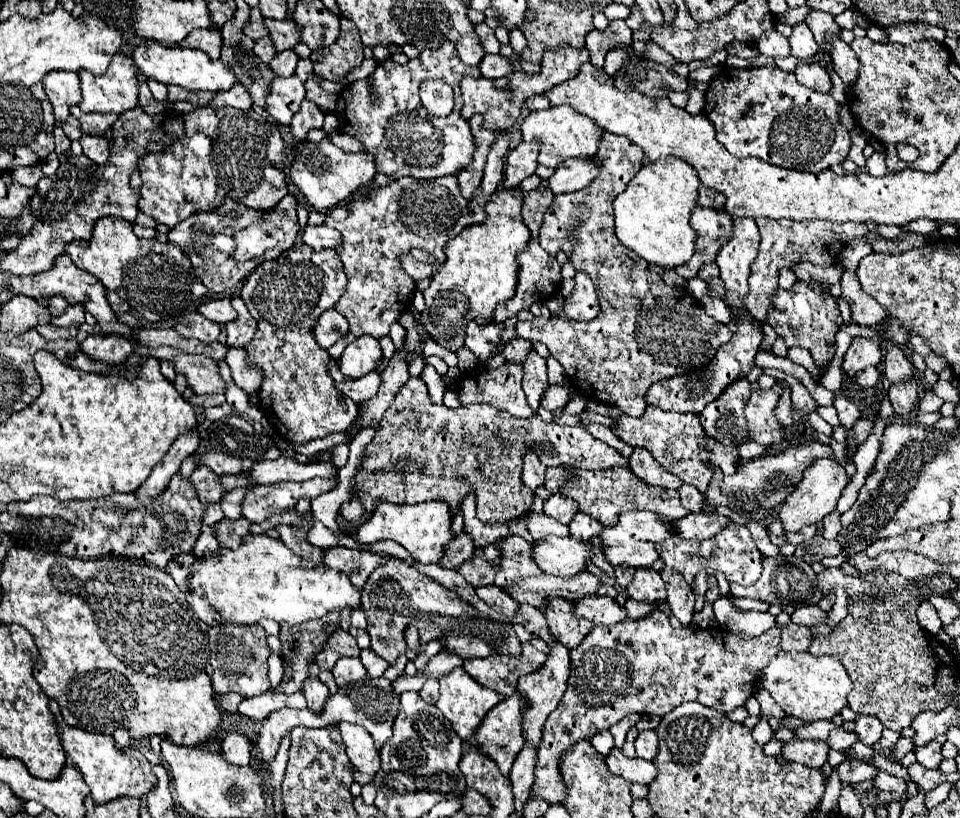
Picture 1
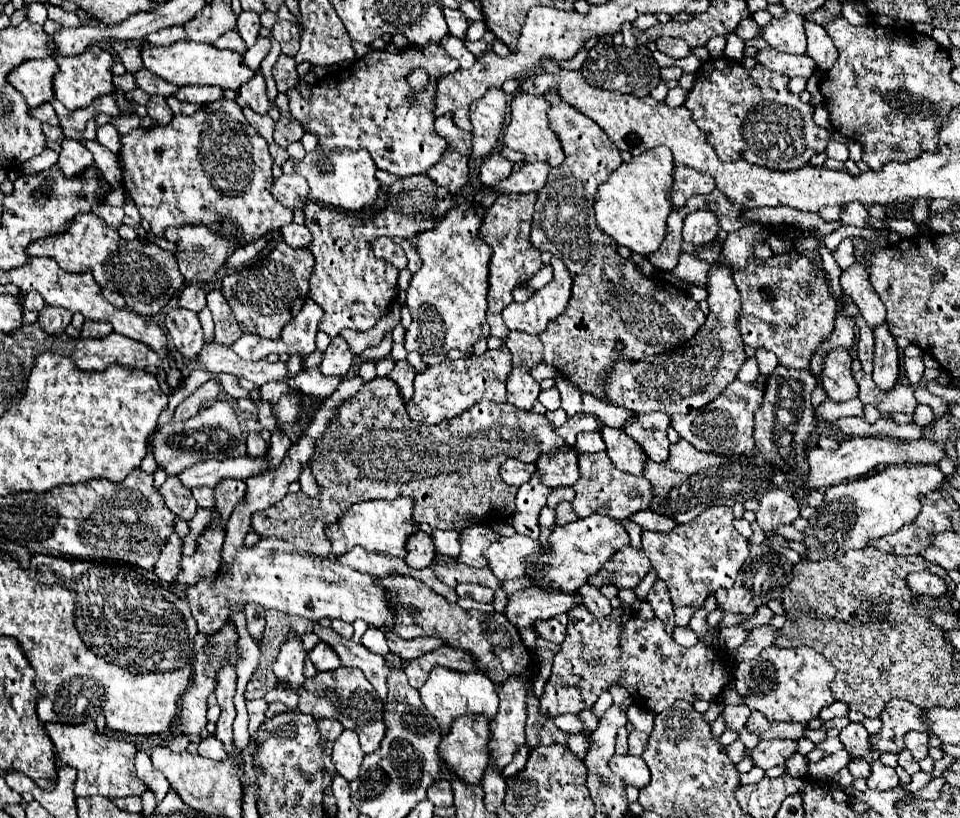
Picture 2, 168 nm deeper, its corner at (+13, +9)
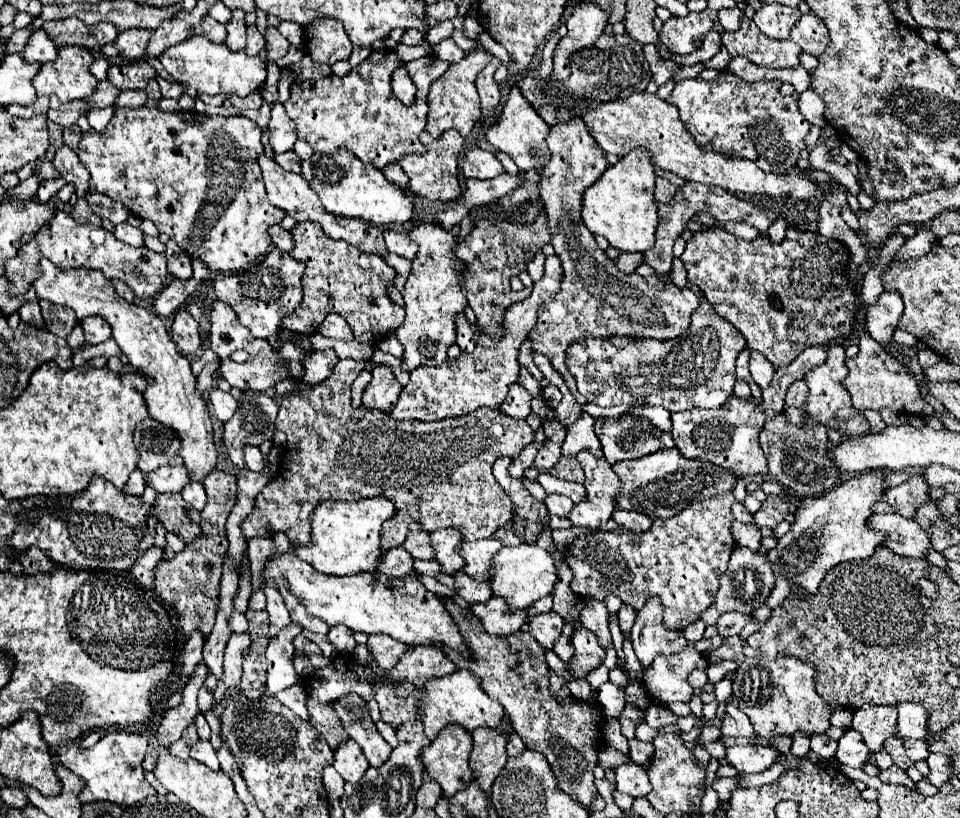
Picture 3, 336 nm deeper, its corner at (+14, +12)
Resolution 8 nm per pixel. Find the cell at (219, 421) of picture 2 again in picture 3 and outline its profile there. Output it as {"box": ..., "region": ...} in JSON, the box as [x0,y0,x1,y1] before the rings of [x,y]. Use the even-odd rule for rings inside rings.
{"box":[134,418,182,474],"region":[[[146,418],[138,422],[134,432],[134,444],[140,452],[138,468],[148,474],[164,464],[180,464],[182,458],[178,456],[180,438],[178,434],[166,426],[156,422],[154,418]]]}

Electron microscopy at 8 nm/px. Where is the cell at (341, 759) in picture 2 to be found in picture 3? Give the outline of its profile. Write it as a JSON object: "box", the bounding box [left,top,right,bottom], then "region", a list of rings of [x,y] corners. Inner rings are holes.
{"box":[334,738,368,782],"region":[[[352,738],[342,742],[334,750],[334,768],[348,782],[358,782],[364,776],[364,770],[368,768],[368,760],[364,758],[360,746]]]}

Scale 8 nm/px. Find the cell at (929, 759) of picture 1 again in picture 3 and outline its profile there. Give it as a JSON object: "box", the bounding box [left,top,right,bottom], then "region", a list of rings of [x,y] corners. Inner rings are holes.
{"box":[904,738,928,760],"region":[[[906,738],[904,740],[904,748],[906,748],[906,754],[910,760],[926,760],[928,758],[928,746],[926,746],[926,740],[912,740],[912,738]]]}

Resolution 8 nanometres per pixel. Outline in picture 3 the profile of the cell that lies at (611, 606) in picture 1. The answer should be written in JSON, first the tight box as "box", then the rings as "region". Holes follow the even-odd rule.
{"box":[470,596,528,634],"region":[[[500,596],[490,598],[484,604],[472,604],[470,608],[482,622],[490,634],[516,634],[528,620],[528,610],[510,610],[508,602]]]}

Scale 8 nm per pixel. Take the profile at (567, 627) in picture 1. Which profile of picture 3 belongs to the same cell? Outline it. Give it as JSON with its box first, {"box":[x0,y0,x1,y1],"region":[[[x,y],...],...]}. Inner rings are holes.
{"box":[530,612,564,648],"region":[[[546,612],[546,614],[536,614],[530,618],[530,634],[540,642],[544,648],[552,648],[556,638],[560,636],[564,626],[564,620],[556,612]]]}

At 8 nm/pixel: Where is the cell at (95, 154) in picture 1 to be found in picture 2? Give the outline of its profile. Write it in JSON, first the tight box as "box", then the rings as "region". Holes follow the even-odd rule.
{"box":[57,139,93,177],"region":[[[65,139],[61,147],[57,167],[65,177],[79,177],[87,167],[93,165],[93,155],[79,141]]]}

